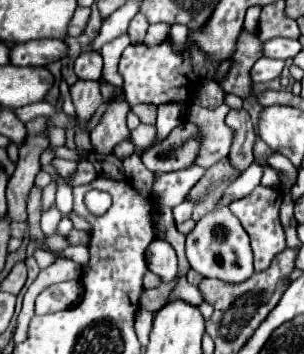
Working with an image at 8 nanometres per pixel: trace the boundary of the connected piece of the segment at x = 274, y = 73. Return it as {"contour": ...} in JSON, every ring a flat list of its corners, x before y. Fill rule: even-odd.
{"contour":[[260,57,260,61,256,61,256,65,252,67,250,77,252,77,254,83,268,83,268,81,280,77,282,69,284,69,284,61]]}

